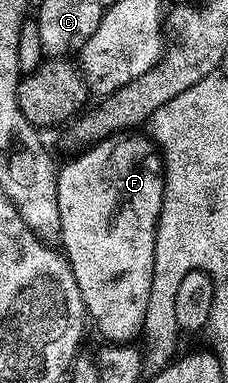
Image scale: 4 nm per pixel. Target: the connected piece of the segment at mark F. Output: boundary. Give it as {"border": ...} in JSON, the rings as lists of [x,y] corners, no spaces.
{"border":[[[118,135],[109,137],[105,141],[99,141],[95,145],[88,146],[74,161],[62,164],[57,170],[57,198],[59,199],[59,223],[61,224],[60,246],[71,271],[75,275],[75,283],[79,283],[79,295],[83,295],[85,312],[88,320],[97,324],[99,332],[105,336],[106,342],[123,345],[136,342],[136,337],[145,329],[145,316],[147,315],[147,299],[151,299],[151,279],[155,271],[155,235],[157,234],[157,220],[159,211],[163,207],[163,191],[165,190],[165,170],[161,154],[156,145],[148,136],[133,137],[137,135]]]}

